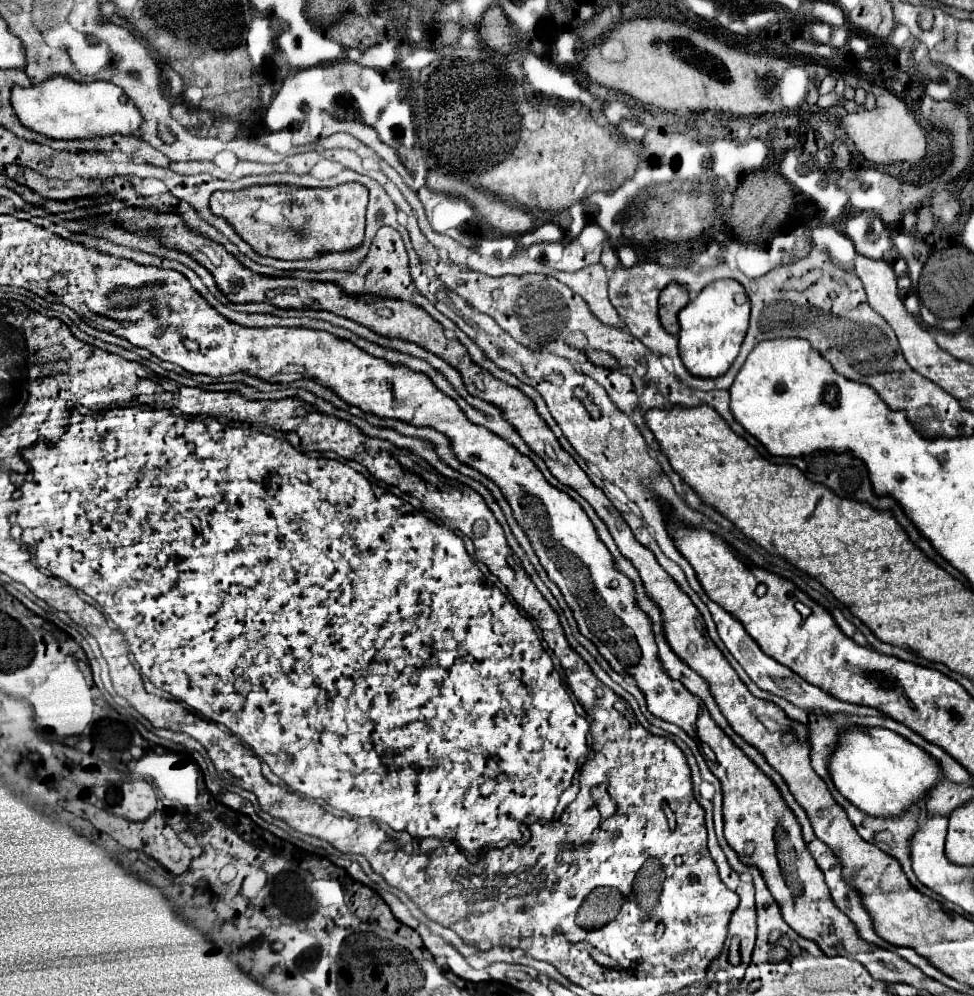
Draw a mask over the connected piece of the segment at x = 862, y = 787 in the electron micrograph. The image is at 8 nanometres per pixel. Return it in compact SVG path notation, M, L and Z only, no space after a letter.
M881 727L845 731L837 751L829 759L829 771L839 793L873 817L901 817L919 801L927 801L931 789L945 779L941 765L929 753L901 739L895 731Z

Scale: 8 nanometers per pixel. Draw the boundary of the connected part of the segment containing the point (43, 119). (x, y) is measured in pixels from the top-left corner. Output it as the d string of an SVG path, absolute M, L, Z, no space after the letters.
M53 75L45 79L45 83L31 87L13 87L11 105L25 127L51 139L101 137L111 133L131 135L143 121L139 109L127 99L121 87L107 81L77 83L65 75Z

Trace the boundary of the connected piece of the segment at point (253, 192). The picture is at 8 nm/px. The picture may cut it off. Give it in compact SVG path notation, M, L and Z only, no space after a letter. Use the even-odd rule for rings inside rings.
M343 183L331 189L321 187L289 187L289 185L261 185L261 187L247 187L241 191L215 191L211 195L211 211L225 217L235 231L259 253L277 259L305 259L315 257L325 251L345 251L353 249L363 241L365 231L365 209L367 209L367 191L361 183ZM261 199L279 205L279 219L269 221L261 217L259 203Z

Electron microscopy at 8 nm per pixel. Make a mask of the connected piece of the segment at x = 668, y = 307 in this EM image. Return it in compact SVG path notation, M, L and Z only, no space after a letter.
M669 283L661 295L659 295L659 319L661 325L671 333L677 335L679 333L679 323L677 323L677 315L679 311L689 303L689 293L683 285L679 283Z

